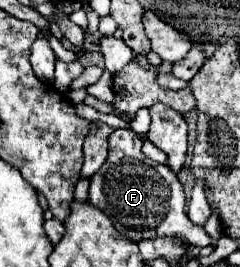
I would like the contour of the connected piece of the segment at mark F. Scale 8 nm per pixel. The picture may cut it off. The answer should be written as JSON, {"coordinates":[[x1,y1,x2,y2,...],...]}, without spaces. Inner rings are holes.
{"coordinates":[[113,130,109,136,109,158,89,180,89,202,105,212,117,232,133,242,157,236,181,236,195,246,211,244,211,238,201,226,189,222,185,214,185,192,175,172,149,160,143,152,143,138,131,130]]}

